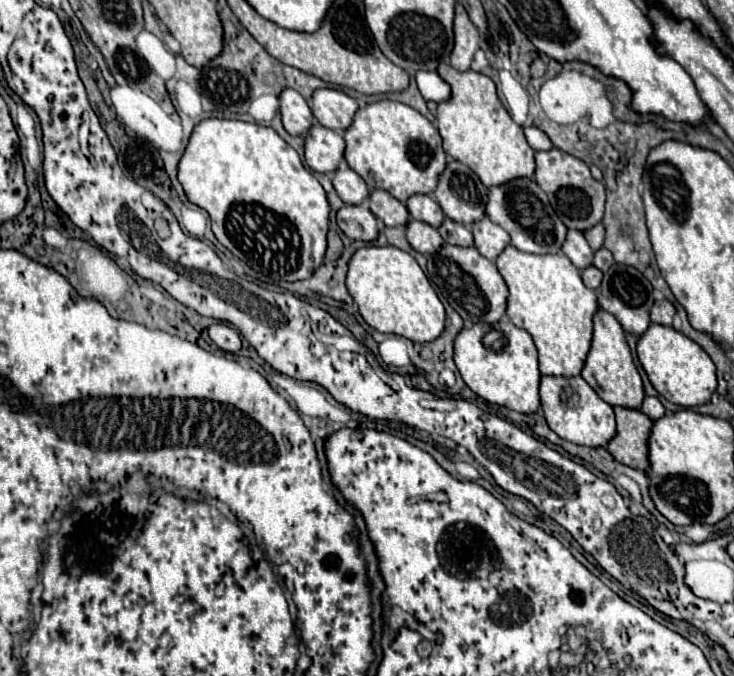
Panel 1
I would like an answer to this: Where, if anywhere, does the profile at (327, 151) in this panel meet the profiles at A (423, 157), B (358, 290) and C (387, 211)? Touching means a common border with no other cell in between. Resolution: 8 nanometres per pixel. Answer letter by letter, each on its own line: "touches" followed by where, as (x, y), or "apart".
A: touches (344, 148)
B: apart
C: apart

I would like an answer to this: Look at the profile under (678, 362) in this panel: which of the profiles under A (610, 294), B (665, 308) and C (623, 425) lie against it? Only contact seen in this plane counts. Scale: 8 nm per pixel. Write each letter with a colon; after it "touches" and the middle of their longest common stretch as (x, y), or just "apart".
A: touches (645, 330)
B: touches (661, 324)
C: apart

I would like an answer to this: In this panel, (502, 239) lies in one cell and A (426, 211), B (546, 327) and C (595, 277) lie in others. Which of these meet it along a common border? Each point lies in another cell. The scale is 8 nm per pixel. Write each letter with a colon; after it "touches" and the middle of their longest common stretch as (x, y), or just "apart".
A: apart
B: touches (501, 251)
C: apart

